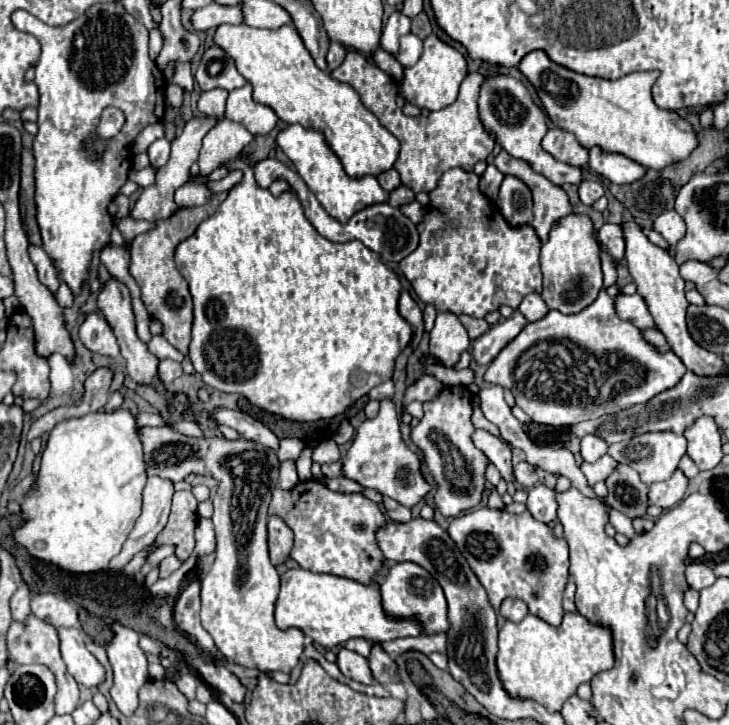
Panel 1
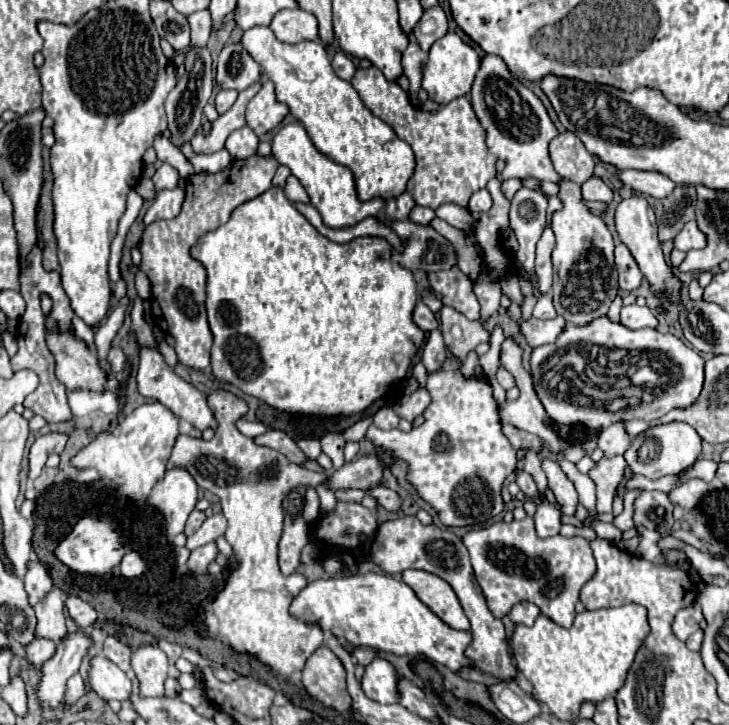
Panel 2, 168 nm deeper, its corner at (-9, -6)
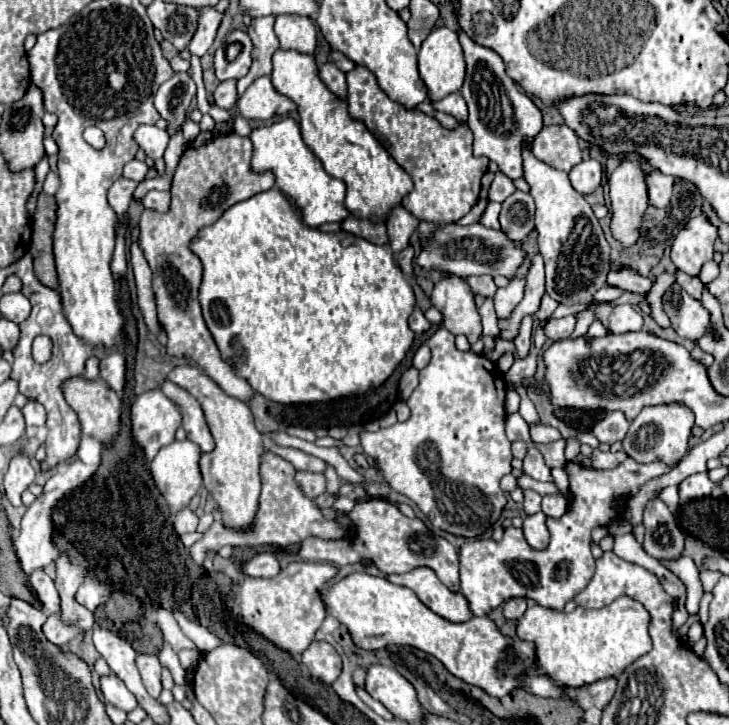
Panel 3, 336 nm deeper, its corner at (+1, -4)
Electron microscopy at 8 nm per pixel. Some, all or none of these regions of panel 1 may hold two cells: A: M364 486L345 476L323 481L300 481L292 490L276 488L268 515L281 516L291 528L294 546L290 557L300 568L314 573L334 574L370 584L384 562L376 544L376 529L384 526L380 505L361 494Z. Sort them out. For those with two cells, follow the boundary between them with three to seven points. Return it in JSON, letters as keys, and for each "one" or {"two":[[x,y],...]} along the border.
{"A":{"two":[[323,481],[334,491],[360,493]]}}

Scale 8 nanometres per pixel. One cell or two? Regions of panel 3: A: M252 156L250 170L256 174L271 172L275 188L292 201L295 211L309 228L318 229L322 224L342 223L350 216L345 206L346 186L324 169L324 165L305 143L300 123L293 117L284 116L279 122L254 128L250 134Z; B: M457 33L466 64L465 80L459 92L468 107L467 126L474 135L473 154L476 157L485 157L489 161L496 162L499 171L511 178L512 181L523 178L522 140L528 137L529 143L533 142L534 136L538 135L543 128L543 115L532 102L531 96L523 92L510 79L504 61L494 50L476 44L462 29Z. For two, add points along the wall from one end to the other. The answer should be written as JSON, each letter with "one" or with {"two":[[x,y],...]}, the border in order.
{"A":"one","B":"one"}

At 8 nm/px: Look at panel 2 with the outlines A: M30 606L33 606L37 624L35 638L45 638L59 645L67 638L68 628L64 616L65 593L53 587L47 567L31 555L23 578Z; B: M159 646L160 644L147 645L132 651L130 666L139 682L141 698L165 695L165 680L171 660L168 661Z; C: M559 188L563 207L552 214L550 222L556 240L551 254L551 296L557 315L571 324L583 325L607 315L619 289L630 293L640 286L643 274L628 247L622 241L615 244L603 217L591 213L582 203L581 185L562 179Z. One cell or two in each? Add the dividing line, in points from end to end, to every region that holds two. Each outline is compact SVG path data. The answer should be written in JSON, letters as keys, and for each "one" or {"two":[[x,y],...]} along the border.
{"A":{"two":[[52,586],[43,597],[33,606]]},"B":"one","C":{"two":[[615,244],[613,255],[619,288]]}}

